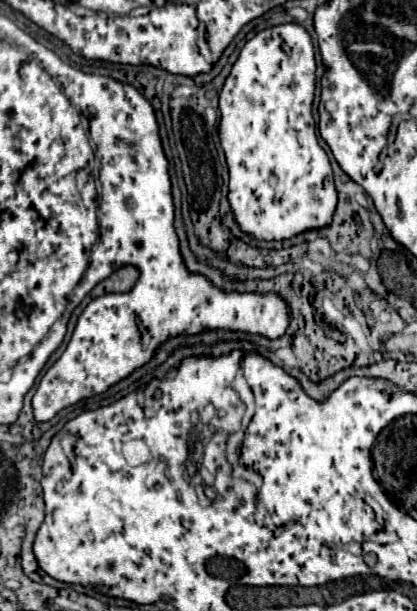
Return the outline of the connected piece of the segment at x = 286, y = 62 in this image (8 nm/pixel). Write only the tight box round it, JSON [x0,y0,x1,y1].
[218,22,338,240]

